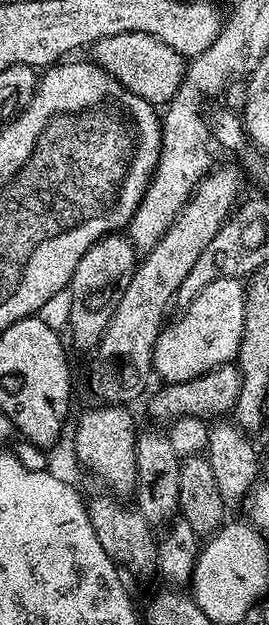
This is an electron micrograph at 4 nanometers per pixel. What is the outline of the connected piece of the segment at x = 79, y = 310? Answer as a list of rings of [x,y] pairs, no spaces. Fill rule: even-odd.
[[[124,234],[103,236],[86,250],[86,254],[82,254],[67,286],[67,291],[72,292],[68,300],[68,320],[72,323],[72,340],[78,347],[92,350],[100,343],[130,278],[136,273],[137,263],[138,249]]]

